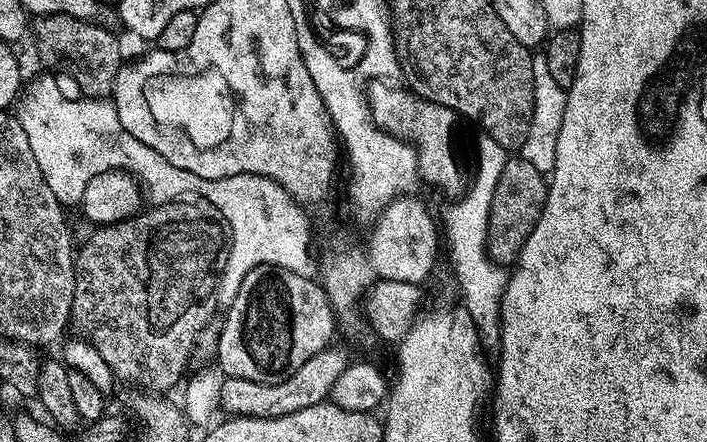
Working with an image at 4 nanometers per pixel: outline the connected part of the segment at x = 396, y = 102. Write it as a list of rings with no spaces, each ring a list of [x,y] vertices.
[[[374,80],[367,85],[368,111],[377,128],[384,129],[397,140],[411,142],[416,150],[416,166],[421,181],[433,184],[436,188],[456,188],[460,184],[460,168],[452,153],[452,120],[454,113],[448,108],[438,106],[403,87],[391,88],[391,83]]]

